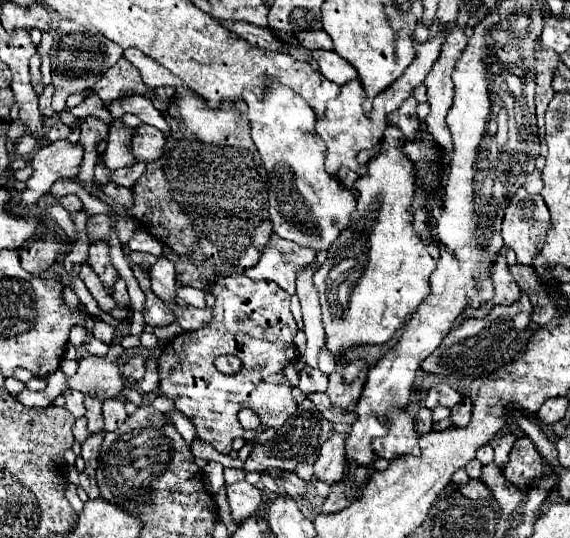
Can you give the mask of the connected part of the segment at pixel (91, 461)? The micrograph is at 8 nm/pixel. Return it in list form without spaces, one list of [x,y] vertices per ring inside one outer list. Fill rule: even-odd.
[[[97,433],[97,435],[89,435],[87,441],[81,445],[81,457],[85,461],[85,471],[89,475],[95,475],[97,469],[97,455],[99,455],[99,447],[103,443],[103,435],[105,433]]]

